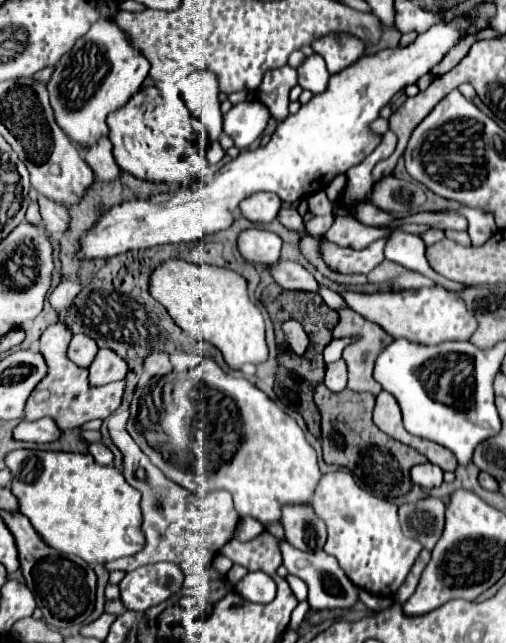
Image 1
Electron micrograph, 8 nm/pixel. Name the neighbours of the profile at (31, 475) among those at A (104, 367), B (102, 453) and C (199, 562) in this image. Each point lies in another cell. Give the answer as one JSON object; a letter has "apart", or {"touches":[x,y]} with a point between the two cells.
{"A":"apart","B":{"touches":[96,462]},"C":{"touches":[141,518]}}

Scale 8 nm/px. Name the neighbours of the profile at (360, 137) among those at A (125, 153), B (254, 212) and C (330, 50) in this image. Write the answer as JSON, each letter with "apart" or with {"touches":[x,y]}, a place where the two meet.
{"A":{"touches":[188,186]},"B":{"touches":[262,191]},"C":{"touches":[349,65]}}

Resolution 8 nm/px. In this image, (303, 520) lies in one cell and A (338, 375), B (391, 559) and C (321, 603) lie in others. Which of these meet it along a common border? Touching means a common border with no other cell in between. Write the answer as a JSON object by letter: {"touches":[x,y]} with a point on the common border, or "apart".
{"A":"apart","B":{"touches":[324,523]},"C":{"touches":[301,549]}}

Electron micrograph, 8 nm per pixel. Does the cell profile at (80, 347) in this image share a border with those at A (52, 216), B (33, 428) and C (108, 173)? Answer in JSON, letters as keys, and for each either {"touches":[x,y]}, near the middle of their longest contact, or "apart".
{"A":"apart","B":"apart","C":"apart"}

